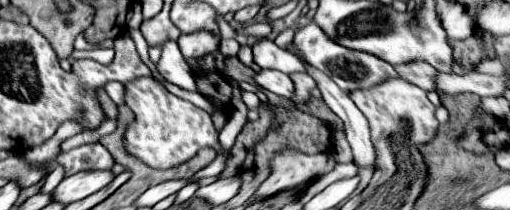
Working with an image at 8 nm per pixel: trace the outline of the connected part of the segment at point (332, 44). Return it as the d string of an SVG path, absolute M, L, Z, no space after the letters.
M308 23L306 27L302 27L296 35L294 35L294 43L292 43L292 51L296 49L296 53L302 53L304 61L308 61L312 67L324 71L342 91L350 93L354 89L370 89L386 79L400 79L400 75L396 73L396 69L370 55L370 53L364 53L364 51L354 51L354 49L348 49L340 43L336 43L334 39L330 39L316 23Z

